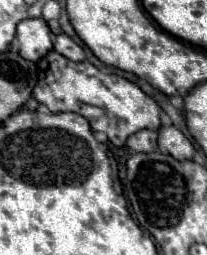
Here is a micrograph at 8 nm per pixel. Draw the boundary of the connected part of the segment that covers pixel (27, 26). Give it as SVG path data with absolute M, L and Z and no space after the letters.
M29 18L21 20L17 24L17 38L21 42L21 56L27 56L27 60L39 60L49 50L53 50L51 42L51 30L43 18Z

